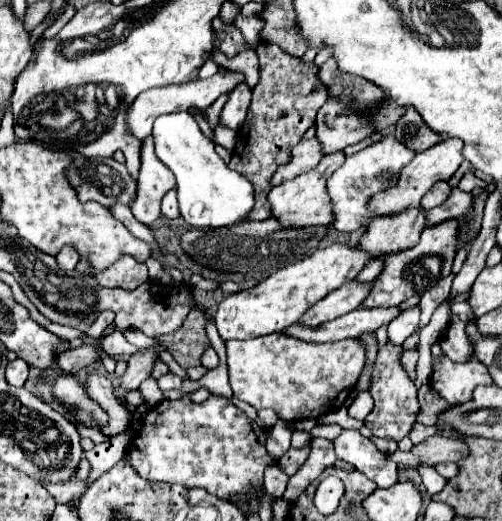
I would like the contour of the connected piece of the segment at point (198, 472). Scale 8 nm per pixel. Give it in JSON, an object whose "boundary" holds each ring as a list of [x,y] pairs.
{"boundary":[[[183,395],[175,401],[163,399],[147,417],[145,427],[133,437],[131,447],[125,453],[125,459],[149,481],[167,481],[183,483],[187,487],[203,487],[219,499],[229,499],[231,493],[247,493],[249,485],[263,483],[263,471],[267,465],[273,465],[273,457],[265,455],[265,445],[253,431],[253,421],[237,409],[231,399],[223,395],[211,395],[203,403],[195,403],[189,395]]]}

